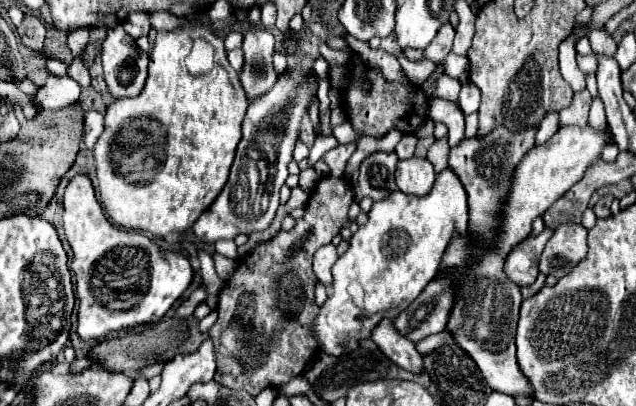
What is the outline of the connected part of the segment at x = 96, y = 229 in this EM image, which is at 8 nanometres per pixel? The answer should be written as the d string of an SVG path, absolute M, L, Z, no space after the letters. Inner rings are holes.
M76 175L64 193L64 231L66 239L74 251L72 271L76 277L76 297L78 297L78 335L82 341L100 341L112 331L130 329L142 323L158 323L164 313L176 303L176 299L188 289L192 281L192 265L180 253L158 251L158 245L144 233L126 231L114 227L102 205L96 199L92 181L86 175Z

